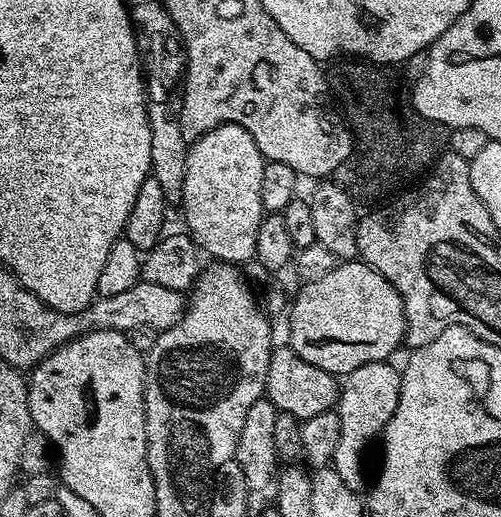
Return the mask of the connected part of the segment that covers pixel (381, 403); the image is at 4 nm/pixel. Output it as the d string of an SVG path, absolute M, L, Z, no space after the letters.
M379 360L366 366L358 366L343 377L338 413L341 420L341 434L334 450L330 464L336 469L339 477L346 482L350 490L357 494L369 487L368 455L372 452L372 443L381 439L384 427L390 422L400 397L401 369L392 362Z

